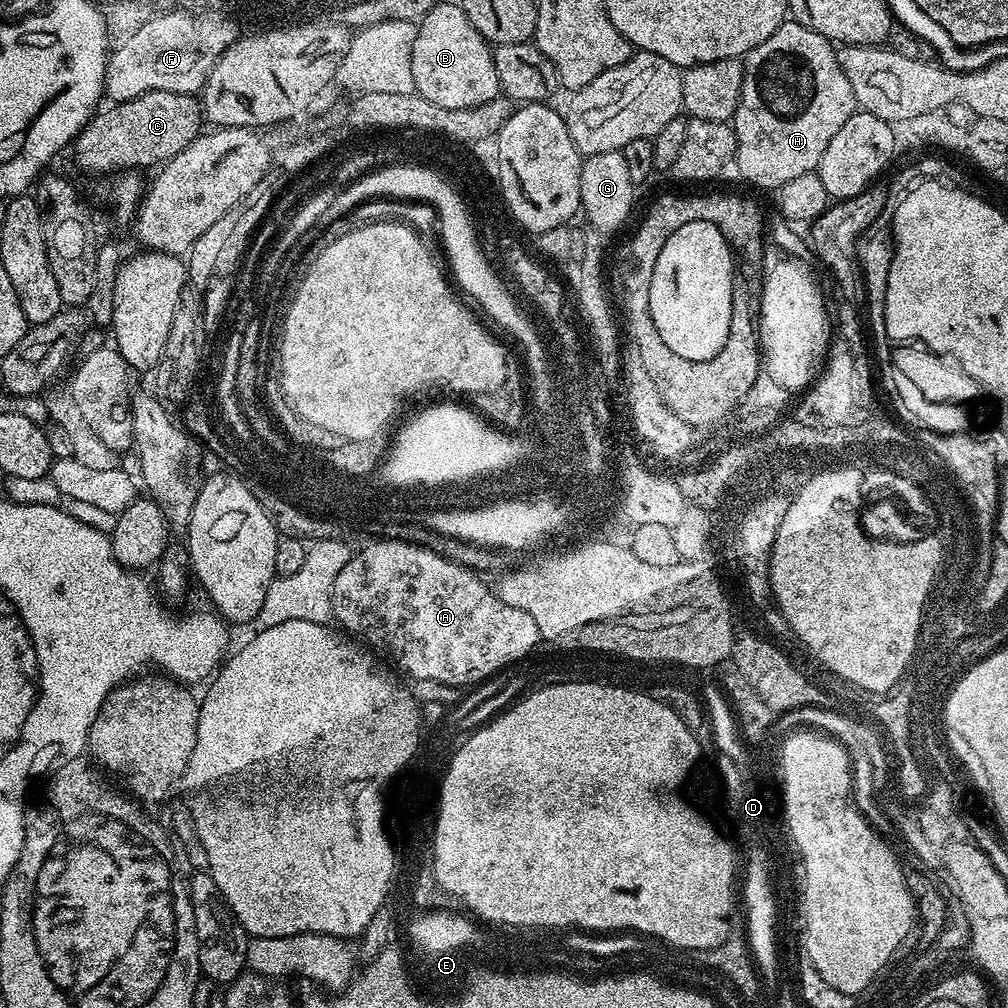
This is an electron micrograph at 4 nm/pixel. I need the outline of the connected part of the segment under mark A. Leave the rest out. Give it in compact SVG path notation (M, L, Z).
M380 538L368 543L360 553L357 551L350 556L334 580L332 615L345 633L361 636L356 638L365 645L373 644L368 646L381 657L389 656L406 675L412 676L413 681L433 679L457 686L476 684L502 671L507 664L518 663L541 643L534 618L530 618L526 610L506 606L489 585L487 588L483 584L485 581L477 573L404 540Z

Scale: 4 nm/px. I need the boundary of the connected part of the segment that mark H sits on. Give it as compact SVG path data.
M785 22L778 26L778 30L774 30L774 34L770 34L770 38L766 38L766 42L754 46L754 50L750 50L748 55L743 57L744 77L742 78L742 90L738 98L736 113L734 113L730 121L730 127L736 134L734 168L736 164L741 178L746 183L753 184L756 188L772 188L772 190L778 190L793 178L798 178L807 172L816 171L816 168L820 164L822 153L826 151L826 146L830 146L830 138L834 138L834 134L838 134L838 130L842 130L846 118L850 118L858 108L856 99L854 98L854 90L850 90L850 82L846 78L846 74L842 70L836 54L837 49L834 47L833 41L827 40L822 34L818 34L814 30L810 30L806 26L795 22Z

